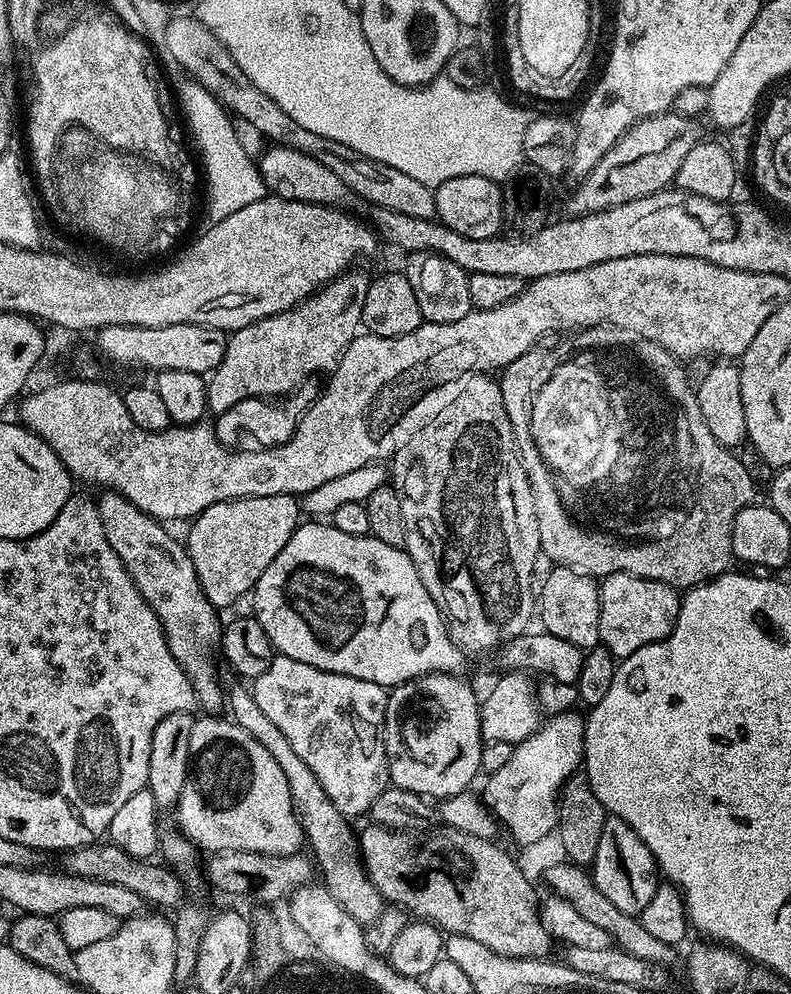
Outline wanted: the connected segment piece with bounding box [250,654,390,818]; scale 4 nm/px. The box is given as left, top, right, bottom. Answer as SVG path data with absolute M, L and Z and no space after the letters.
M276 654L273 655L270 666L266 666L266 670L261 676L251 681L250 691L254 702L258 702L258 710L263 710L274 721L274 726L278 726L278 730L282 730L282 734L286 734L290 746L294 746L294 750L302 758L302 762L306 762L306 766L310 766L310 770L318 778L318 782L322 782L322 790L326 790L326 794L330 794L330 802L334 802L334 806L338 806L342 815L355 818L355 816L362 815L363 812L364 815L371 813L374 801L378 799L378 794L382 794L390 786L388 755L384 749L384 716L388 705L389 689L378 686L374 682L366 682L362 678L350 678L346 674L334 674L326 670L318 670L318 666L306 666L306 662L294 662L294 658L286 658Z

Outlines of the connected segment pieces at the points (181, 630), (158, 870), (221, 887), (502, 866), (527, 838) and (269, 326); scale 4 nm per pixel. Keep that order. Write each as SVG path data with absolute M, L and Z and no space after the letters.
M105 489L99 494L96 505L106 542L118 554L139 593L158 615L170 652L194 686L197 705L204 708L205 713L219 713L226 696L223 687L218 686L218 670L210 654L220 641L222 620L218 618L219 611L201 590L187 547L181 541L179 543L163 523L138 510L120 493Z
M114 843L83 844L81 848L65 851L63 856L63 867L67 871L74 872L82 878L90 878L98 882L115 882L118 886L127 886L128 889L134 890L134 894L141 896L149 905L157 904L160 908L173 907L172 909L175 909L185 899L183 896L186 895L186 889L183 881L171 868L160 862L152 864L156 862L151 859L139 860L134 858L123 852Z
M221 852L219 854L213 855L211 857L212 860L209 862L207 861L206 864L206 880L213 884L214 887L217 888L220 892L225 892L228 896L253 896L250 897L253 901L262 903L264 905L275 905L277 902L283 901L285 898L292 895L293 892L296 891L297 888L303 888L305 884L309 883L313 879L312 876L312 868L314 872L314 864L311 859L307 855L304 854L295 854L292 856L267 856L266 854L262 854L261 852Z
M373 823L367 827L358 832L359 858L372 885L389 905L397 905L409 917L435 924L445 933L474 938L474 942L482 942L486 950L494 950L494 954L510 960L531 960L549 955L554 939L540 917L538 895L527 874L516 865L515 858L506 849L499 848L495 839L478 838L447 826L432 828L429 832L397 830Z
M576 710L559 712L549 715L536 731L530 733L524 741L515 745L510 759L497 772L487 777L488 785L482 791L482 799L492 811L497 821L520 844L536 844L543 836L553 835L557 827L556 809L560 799L560 787L571 776L577 775L578 769L584 763L584 721Z
M356 271L342 273L337 280L331 280L282 314L267 316L231 333L222 362L206 380L208 412L228 411L243 399L287 397L302 383L311 381L315 372L327 373L335 368L364 323L370 276Z

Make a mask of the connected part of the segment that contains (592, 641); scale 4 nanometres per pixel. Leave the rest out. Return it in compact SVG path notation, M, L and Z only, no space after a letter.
M553 565L548 576L538 592L538 618L542 620L543 631L551 636L573 642L579 648L591 650L600 641L598 634L598 617L600 593L599 583L582 572L576 572L570 567Z

